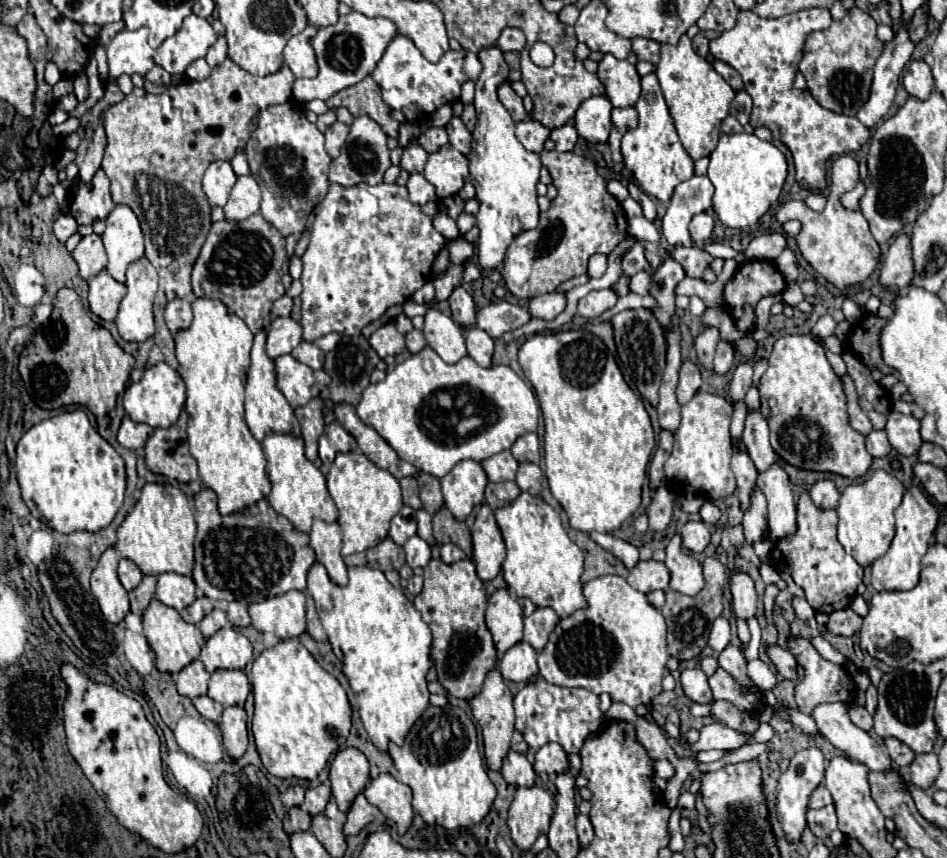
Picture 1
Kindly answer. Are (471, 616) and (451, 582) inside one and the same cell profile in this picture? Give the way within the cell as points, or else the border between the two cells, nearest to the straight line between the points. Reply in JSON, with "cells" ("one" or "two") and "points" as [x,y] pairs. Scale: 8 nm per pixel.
{"cells":"one","points":[[457,604]]}

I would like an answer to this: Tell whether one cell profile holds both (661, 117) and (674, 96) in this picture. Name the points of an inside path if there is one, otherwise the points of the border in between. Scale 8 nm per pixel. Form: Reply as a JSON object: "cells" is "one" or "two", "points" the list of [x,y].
{"cells":"two","points":[[655,73],[659,79],[669,112],[671,112],[673,117],[681,144],[683,144],[685,150],[687,150],[689,156],[694,161]]}

